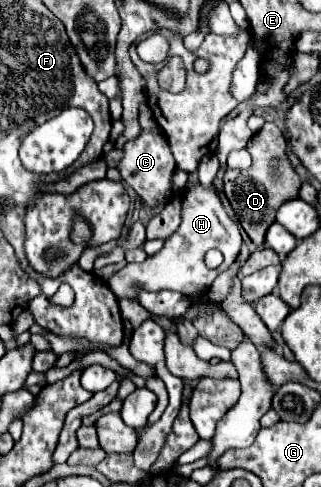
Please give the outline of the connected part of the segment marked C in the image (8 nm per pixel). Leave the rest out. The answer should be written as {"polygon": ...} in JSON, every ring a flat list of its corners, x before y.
{"polygon":[[143,128,137,138,129,140,125,146,125,158,119,164,119,172,123,180,149,204,149,206,163,206,171,198,171,178,175,172,175,160,171,156,167,138,163,136,161,128]]}

